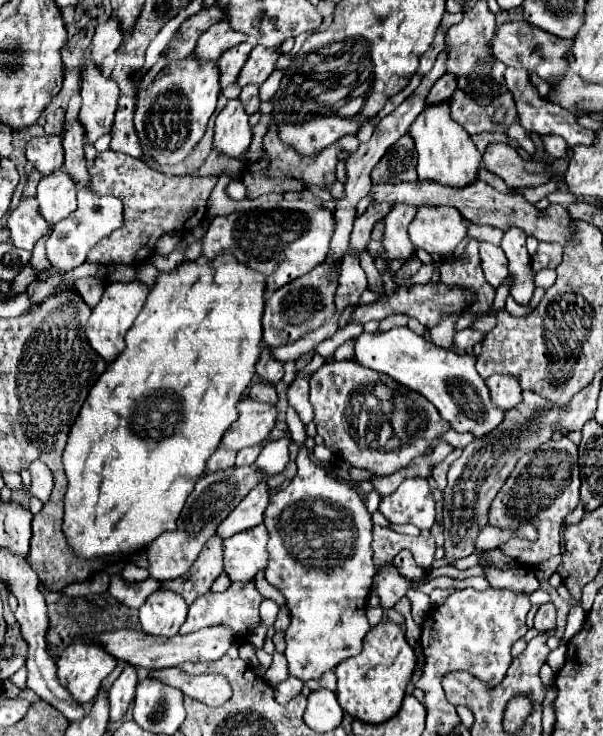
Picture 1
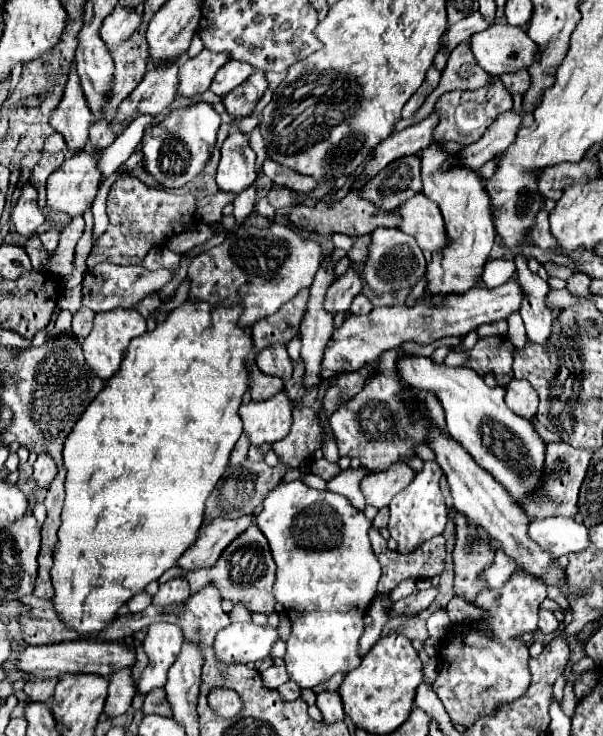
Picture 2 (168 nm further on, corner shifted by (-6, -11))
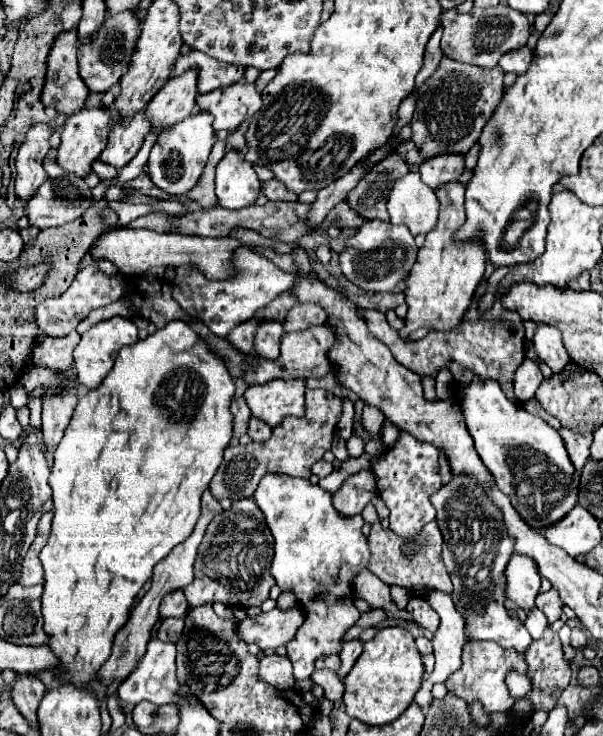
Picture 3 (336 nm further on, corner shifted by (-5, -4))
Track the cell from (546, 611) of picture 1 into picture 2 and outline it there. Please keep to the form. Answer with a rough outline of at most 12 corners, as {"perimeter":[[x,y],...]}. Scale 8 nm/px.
{"perimeter":[[539,609],[539,629],[553,633],[559,627],[553,611]]}

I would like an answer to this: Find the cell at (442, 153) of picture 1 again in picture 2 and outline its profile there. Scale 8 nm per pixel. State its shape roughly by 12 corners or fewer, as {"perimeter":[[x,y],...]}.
{"perimeter":[[421,155],[423,193],[439,205],[447,245],[427,263],[423,303],[463,295],[495,241],[489,195],[473,171]]}

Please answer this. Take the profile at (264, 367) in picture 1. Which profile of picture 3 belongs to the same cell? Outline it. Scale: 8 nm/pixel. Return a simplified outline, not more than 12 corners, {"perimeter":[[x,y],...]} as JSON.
{"perimeter":[[266,320],[256,332],[256,354],[268,360],[280,356],[284,328]]}

